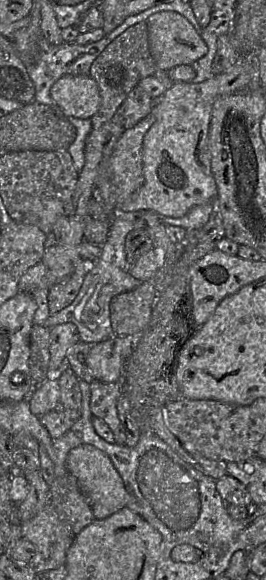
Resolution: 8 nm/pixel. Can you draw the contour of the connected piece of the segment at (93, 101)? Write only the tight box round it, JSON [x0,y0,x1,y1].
[50,75,100,118]

